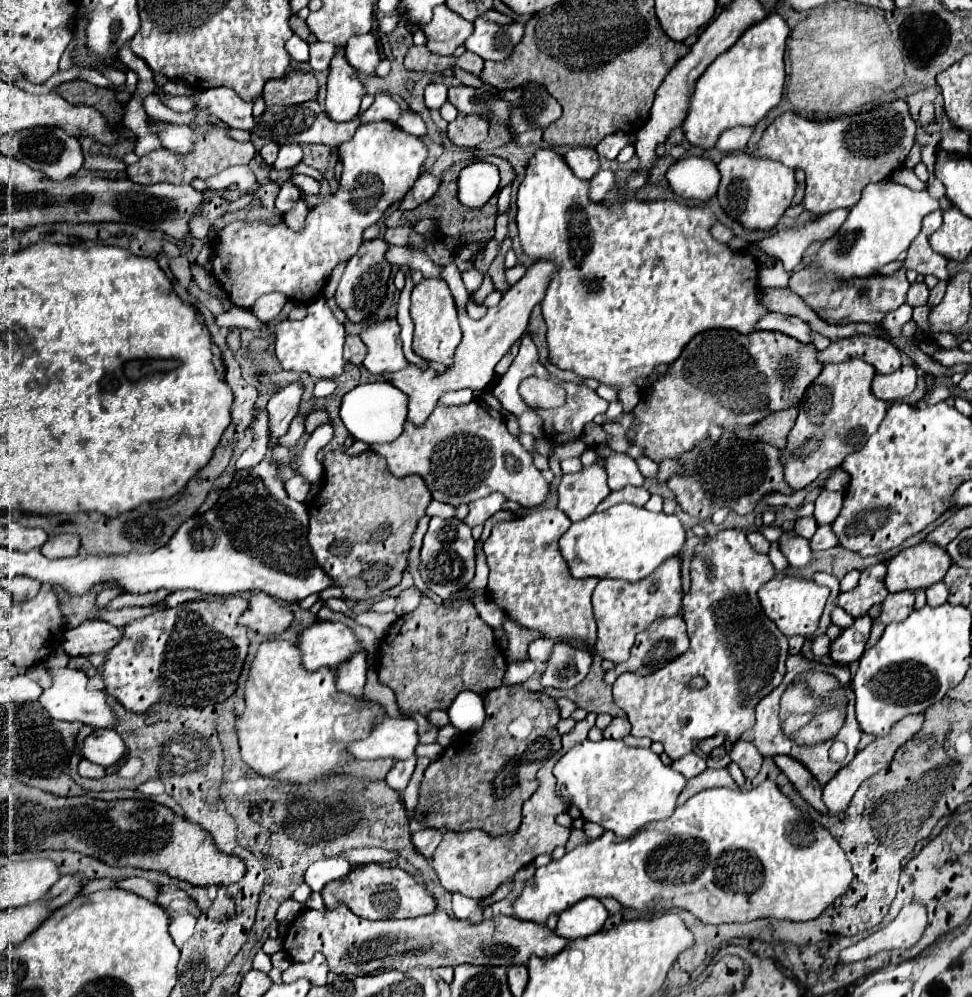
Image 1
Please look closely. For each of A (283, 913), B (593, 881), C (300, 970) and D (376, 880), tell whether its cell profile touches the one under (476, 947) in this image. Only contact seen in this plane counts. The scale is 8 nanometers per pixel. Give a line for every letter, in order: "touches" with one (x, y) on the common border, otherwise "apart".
A: touches (298, 914)
B: touches (528, 921)
C: touches (313, 957)
D: touches (379, 919)

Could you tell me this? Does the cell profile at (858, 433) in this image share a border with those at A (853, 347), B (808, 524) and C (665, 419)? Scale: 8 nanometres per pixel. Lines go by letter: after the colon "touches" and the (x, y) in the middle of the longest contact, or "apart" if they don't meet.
A: touches (854, 358)
B: apart
C: touches (810, 384)

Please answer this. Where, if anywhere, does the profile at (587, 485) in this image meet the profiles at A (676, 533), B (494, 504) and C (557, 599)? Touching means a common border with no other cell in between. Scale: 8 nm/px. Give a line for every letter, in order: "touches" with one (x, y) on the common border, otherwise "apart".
A: touches (585, 517)
B: apart
C: touches (565, 513)

